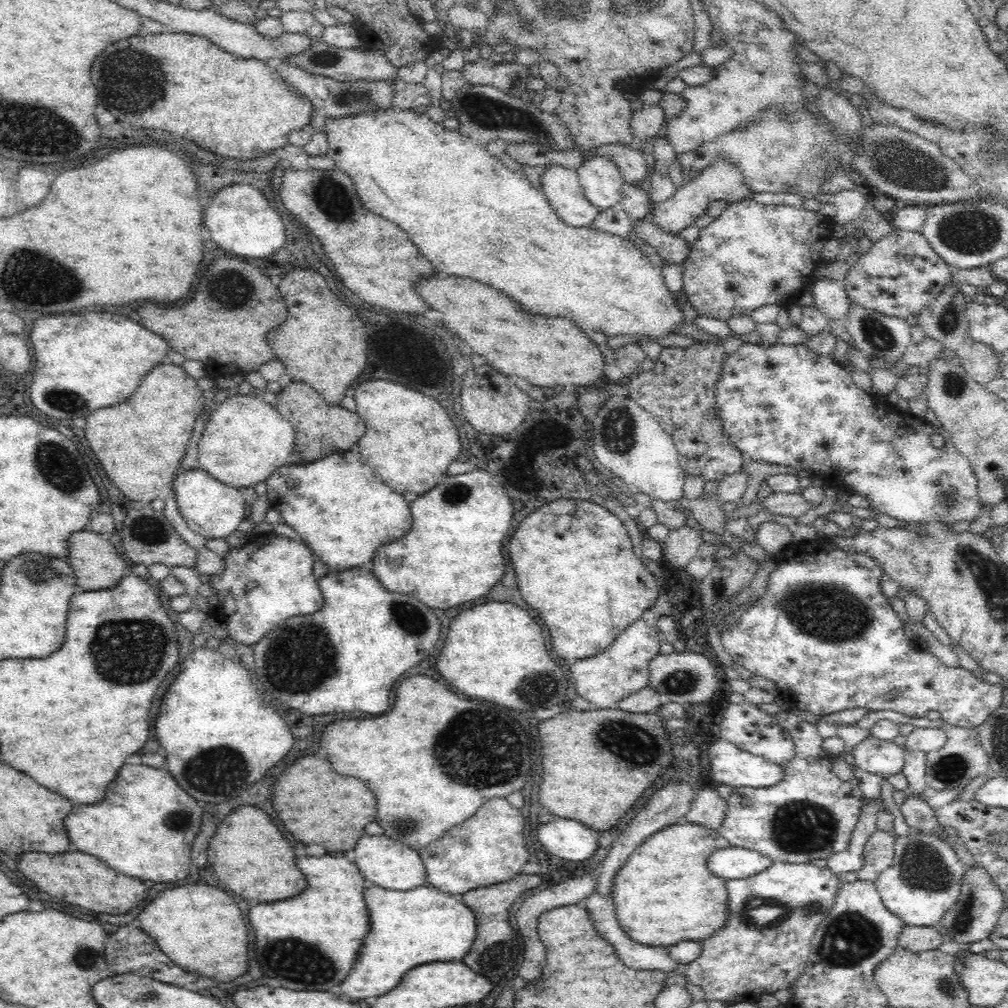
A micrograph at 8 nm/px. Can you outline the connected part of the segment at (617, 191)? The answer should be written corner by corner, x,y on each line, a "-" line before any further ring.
594,155
575,169
584,197
592,205
605,209
620,202
624,179
610,157

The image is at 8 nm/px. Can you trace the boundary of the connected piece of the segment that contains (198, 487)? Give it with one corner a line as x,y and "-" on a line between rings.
181,469
172,482
178,508
187,522
188,528
205,539
226,538
245,519
246,507
240,489
218,482
202,469

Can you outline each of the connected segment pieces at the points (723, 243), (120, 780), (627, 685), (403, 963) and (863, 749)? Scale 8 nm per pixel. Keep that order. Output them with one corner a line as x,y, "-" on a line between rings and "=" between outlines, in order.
744,198
732,202
708,226
700,229
699,237
689,244
688,258
682,263
683,290
688,303
699,316
728,320
732,316
747,315
760,306
776,304
788,308
814,281
814,272
823,262
822,248
832,238
833,219
818,211
798,209
786,204
763,205
=
124,764
118,778
110,784
104,802
80,806
78,812
72,812
64,820
64,824
70,834
72,844
78,850
98,856
110,868
114,868
126,876
140,878
140,880
176,882
176,880
182,880
188,876
190,850
192,850
194,838
200,830
200,820
202,820
200,804
176,784
176,780
172,778
168,769
=
643,619
633,622
632,626
628,626
628,630
620,631
606,650
572,662
574,664
570,668
572,690
575,690
578,696
584,696
586,700
595,704
596,708
603,709
626,698
629,694
638,692
642,687
648,687
649,664
659,655
661,640
663,636
655,623
647,624
=
368,884
364,890
372,930
360,948
352,974
340,984
342,992
362,1000
382,996
396,988
400,978
414,966
426,962
462,962
476,940
476,917
459,897
438,891
426,884
412,891
387,890
=
874,735
852,748
852,754
858,769
884,779
900,773
905,766
905,750
893,740
882,740

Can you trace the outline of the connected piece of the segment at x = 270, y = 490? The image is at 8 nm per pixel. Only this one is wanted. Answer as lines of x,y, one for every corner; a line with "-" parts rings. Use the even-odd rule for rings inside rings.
349,450
332,453
306,466
284,464
264,481
267,484
266,495
270,508
277,510
284,523
294,528
300,538
304,538
304,542
320,556
320,560
336,571
356,566
369,567
376,548
402,538
412,528
412,513
408,502
390,490
378,476
374,476
362,458

